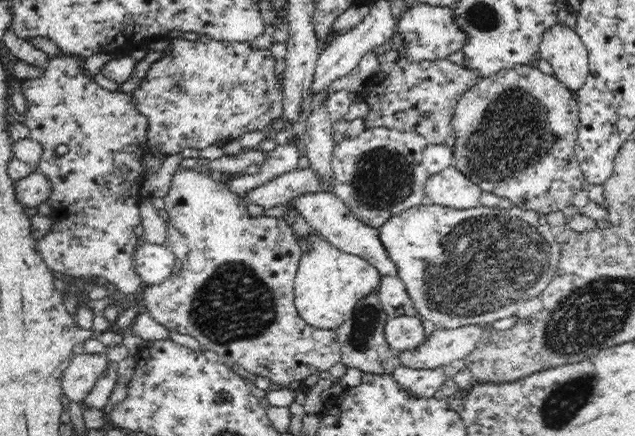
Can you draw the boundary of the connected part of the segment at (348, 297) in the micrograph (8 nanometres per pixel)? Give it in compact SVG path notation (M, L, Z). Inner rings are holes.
M309 233L310 249L299 262L293 290L294 302L302 320L319 329L337 329L350 320L357 302L376 291L380 271L367 260L338 250L316 233Z

